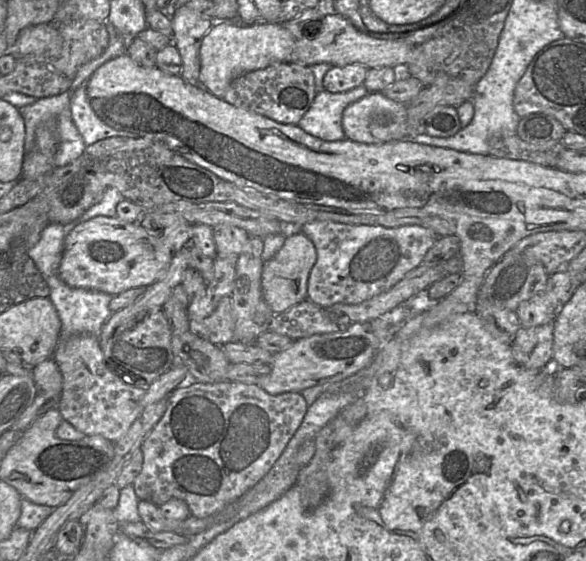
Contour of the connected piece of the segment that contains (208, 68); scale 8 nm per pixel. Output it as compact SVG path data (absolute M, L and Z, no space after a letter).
M231 22L215 24L201 43L199 84L213 95L223 98L229 84L236 77L273 63L292 62L295 41L293 35L280 23L243 26Z

